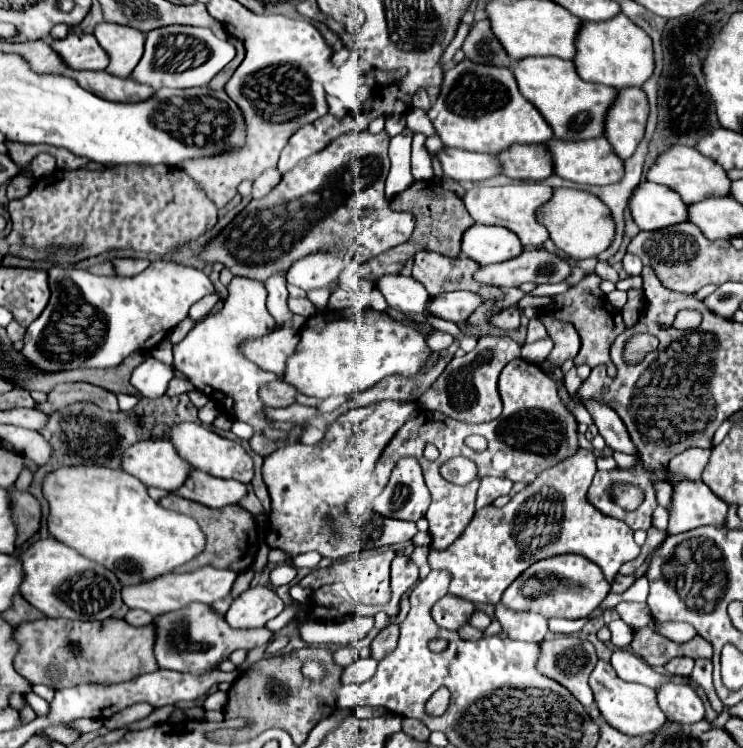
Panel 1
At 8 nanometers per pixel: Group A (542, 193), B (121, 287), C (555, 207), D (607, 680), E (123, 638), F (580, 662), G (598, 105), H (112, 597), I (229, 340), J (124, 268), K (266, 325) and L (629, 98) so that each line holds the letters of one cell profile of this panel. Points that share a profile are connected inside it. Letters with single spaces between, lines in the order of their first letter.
A
B
C
D
E
F
G
H
I K
J
L

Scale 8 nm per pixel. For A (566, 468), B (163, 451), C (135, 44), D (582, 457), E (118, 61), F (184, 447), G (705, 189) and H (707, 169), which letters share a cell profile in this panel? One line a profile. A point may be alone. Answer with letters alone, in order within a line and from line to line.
A D
B
C E
F
G H

